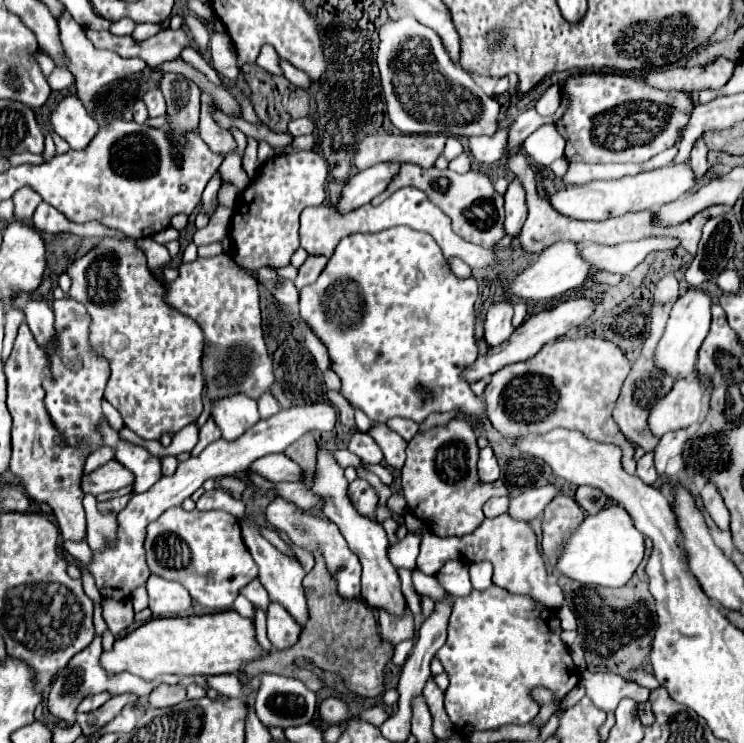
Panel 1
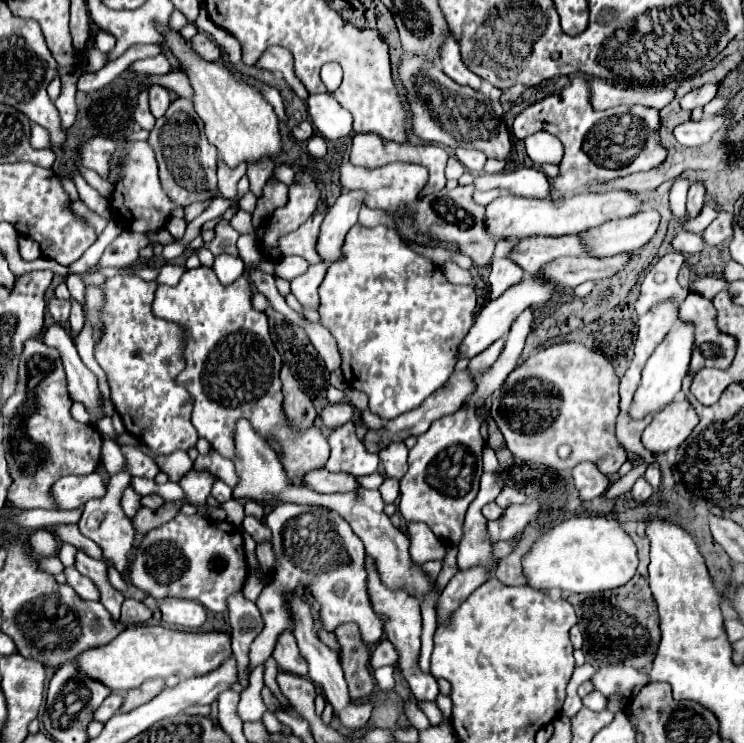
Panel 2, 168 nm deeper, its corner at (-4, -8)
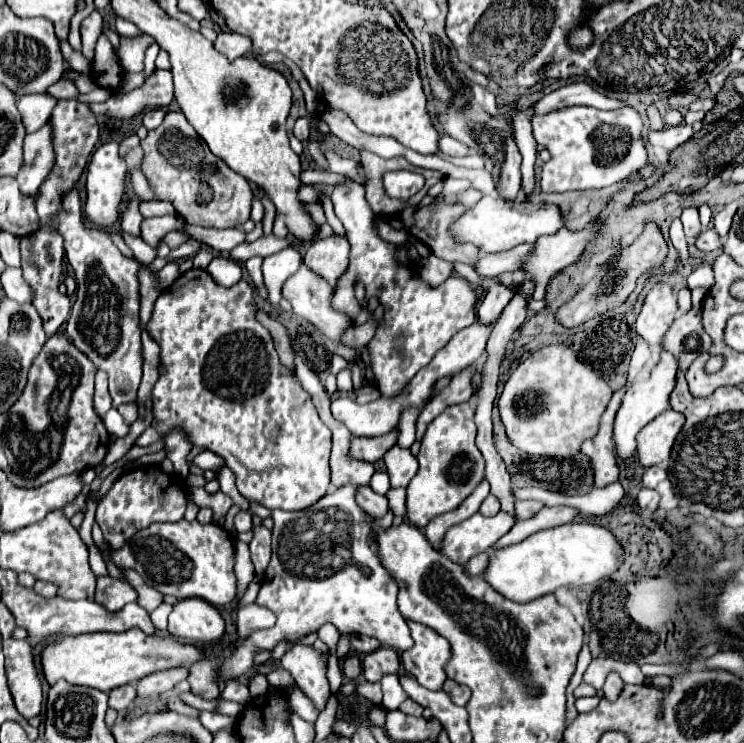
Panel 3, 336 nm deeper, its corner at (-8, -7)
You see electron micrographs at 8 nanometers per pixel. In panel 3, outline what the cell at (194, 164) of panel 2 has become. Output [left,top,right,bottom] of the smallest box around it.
[142,111,254,229]

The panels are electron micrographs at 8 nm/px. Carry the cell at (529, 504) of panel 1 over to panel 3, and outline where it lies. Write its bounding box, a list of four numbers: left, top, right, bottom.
[444,511,516,563]

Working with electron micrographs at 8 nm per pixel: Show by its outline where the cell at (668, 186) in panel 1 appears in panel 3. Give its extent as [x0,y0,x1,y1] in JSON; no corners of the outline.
[452,195,566,253]

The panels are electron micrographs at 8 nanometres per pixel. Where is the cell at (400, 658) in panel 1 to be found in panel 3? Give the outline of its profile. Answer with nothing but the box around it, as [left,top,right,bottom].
[380,673,408,711]

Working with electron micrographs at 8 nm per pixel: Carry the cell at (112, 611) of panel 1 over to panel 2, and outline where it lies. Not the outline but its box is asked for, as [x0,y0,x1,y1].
[122,598,152,624]

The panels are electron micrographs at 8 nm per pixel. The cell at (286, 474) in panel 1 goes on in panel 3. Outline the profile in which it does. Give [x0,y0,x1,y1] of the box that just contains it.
[356,485,388,519]

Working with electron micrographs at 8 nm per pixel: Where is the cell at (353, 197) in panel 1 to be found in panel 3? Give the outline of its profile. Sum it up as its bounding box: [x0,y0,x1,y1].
[304,233,350,283]

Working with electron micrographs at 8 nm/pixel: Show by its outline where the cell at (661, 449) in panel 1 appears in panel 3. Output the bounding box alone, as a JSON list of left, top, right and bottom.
[642,467,666,489]

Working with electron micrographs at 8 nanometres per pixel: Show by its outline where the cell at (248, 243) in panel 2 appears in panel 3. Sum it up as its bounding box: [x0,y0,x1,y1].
[180,225,246,252]

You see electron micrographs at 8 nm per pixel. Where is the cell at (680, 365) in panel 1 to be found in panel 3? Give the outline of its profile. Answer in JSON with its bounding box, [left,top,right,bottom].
[614,351,678,459]

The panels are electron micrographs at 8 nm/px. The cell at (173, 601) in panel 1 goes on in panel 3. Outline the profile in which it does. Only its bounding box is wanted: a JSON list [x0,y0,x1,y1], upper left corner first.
[168,599,224,643]

